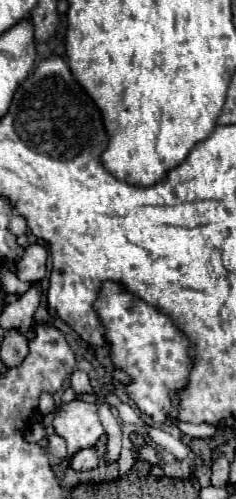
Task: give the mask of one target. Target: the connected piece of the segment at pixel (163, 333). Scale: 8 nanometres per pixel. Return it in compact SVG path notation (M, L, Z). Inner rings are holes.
M103 283L101 293L103 295L99 295L95 301L95 311L107 327L113 363L133 377L125 389L141 413L153 417L157 423L167 425L169 421L165 415L171 411L169 393L185 385L191 369L187 353L189 341L167 315L157 313L153 307L149 307L145 301L139 301L117 283Z

